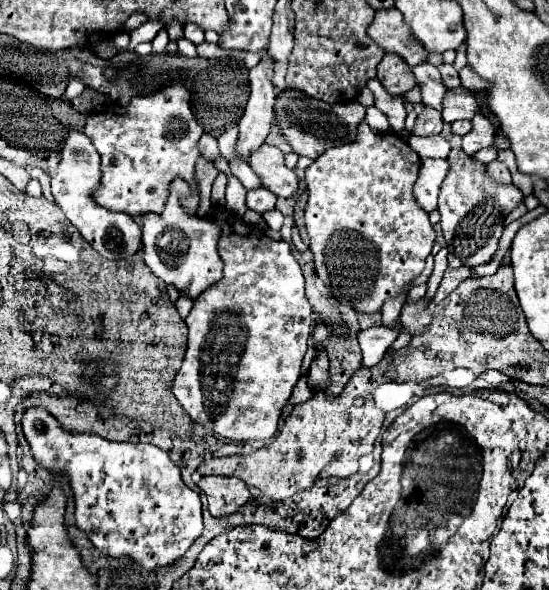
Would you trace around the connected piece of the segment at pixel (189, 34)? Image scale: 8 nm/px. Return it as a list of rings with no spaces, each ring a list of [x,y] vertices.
[[[194,23],[185,24],[183,34],[196,46],[205,40],[204,32],[198,25],[195,25]]]

